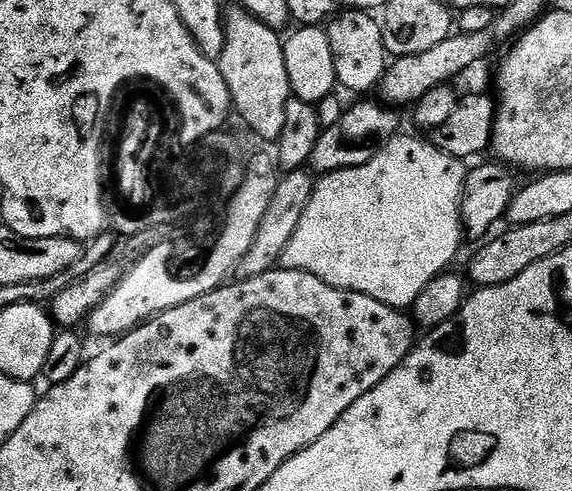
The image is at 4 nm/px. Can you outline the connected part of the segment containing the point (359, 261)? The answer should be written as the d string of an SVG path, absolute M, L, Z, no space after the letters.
M398 133L382 151L375 153L375 157L371 157L371 161L367 161L367 165L339 169L335 173L320 176L316 180L311 201L299 221L299 229L295 229L295 237L287 241L287 249L283 249L280 266L286 271L310 271L312 275L319 277L327 285L337 287L340 291L354 291L363 293L367 297L375 297L375 301L383 301L383 305L388 307L412 308L419 293L423 293L423 289L427 289L427 285L431 285L431 281L435 281L437 275L446 274L450 270L449 262L456 257L457 250L460 249L461 243L463 244L461 194L466 174L467 167L462 160L443 153L443 149L439 149L428 138L416 139L413 135Z

